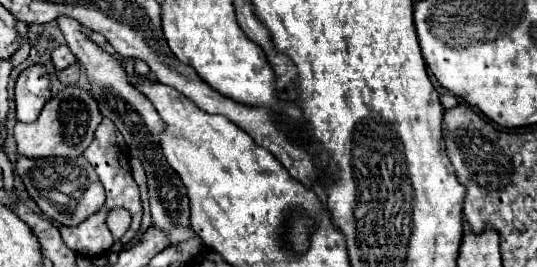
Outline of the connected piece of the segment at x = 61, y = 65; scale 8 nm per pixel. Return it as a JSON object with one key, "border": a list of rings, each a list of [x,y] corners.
{"border":[[[56,45],[54,47],[54,51],[52,51],[52,63],[54,63],[54,67],[58,71],[60,69],[66,69],[74,61],[76,61],[76,57],[72,57],[72,51],[68,49],[68,45]]]}

